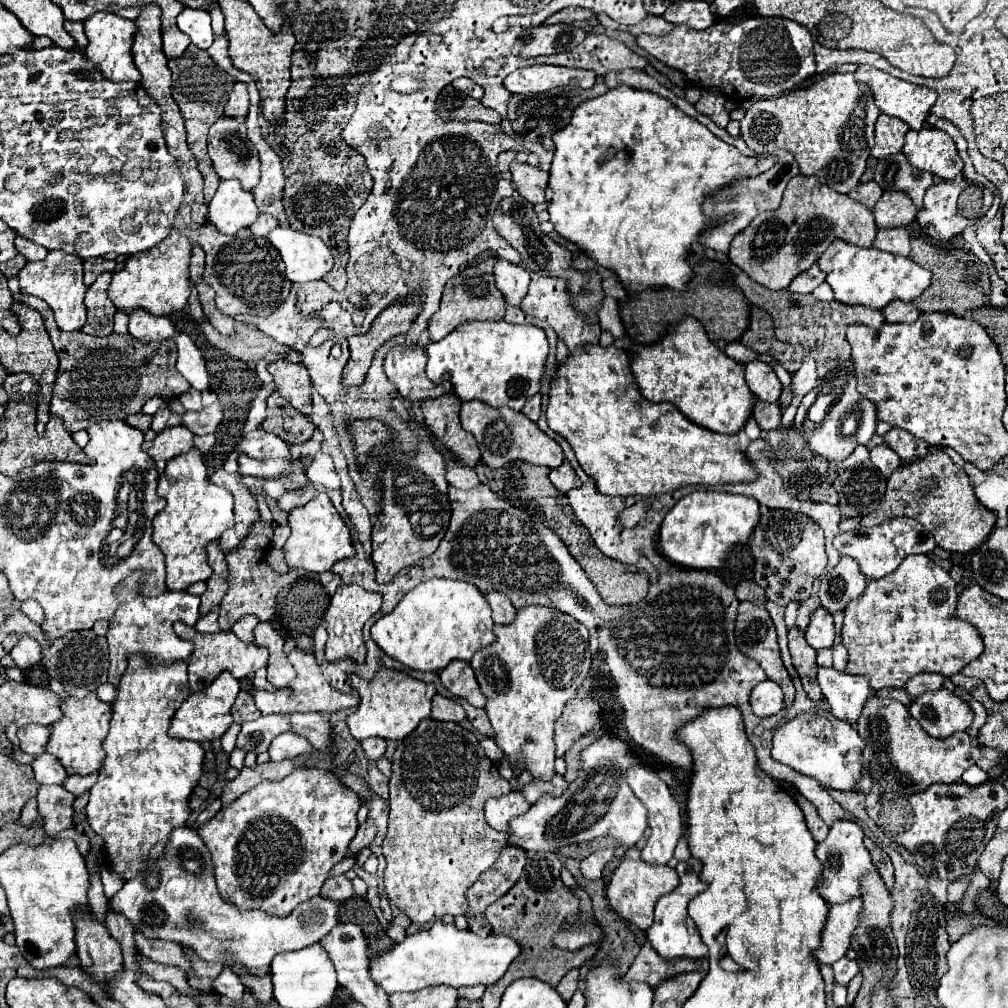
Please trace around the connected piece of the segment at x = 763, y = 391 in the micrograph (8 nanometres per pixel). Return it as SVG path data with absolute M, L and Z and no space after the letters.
M753 361L745 365L745 379L749 389L767 403L777 403L781 395L781 381L775 375L773 367L763 361Z

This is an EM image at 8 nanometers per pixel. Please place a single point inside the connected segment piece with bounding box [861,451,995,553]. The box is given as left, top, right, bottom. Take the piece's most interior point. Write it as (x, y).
(935, 491)

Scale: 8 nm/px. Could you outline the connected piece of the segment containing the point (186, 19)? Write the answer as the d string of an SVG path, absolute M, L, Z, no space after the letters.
M185 7L177 17L177 27L199 49L209 49L211 47L213 31L211 31L211 17L209 17L207 11Z

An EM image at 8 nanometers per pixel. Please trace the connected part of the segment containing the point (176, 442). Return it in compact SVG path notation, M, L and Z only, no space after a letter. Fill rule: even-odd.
M177 425L177 427L167 427L161 433L157 433L155 441L145 443L143 449L145 453L155 461L157 471L163 473L165 465L171 457L181 455L185 451L189 451L193 447L193 433L185 427L185 425Z

